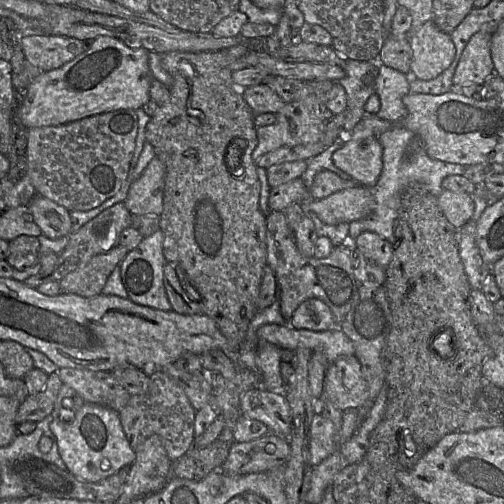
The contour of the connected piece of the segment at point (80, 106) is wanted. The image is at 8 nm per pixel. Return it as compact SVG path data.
M99 36L89 47L63 66L45 71L35 77L14 110L14 123L25 129L59 126L86 117L121 109L141 109L150 99L150 86L154 79L149 67L149 51L131 48L123 41L109 36Z

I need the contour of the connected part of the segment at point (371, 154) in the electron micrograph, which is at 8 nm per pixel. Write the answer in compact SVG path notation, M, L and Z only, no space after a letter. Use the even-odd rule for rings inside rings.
M349 134L334 151L332 160L357 184L372 187L378 181L383 167L382 146L377 138L350 139Z

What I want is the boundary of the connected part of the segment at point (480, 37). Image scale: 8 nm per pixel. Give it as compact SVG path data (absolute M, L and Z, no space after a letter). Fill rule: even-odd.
M475 33L465 46L453 77L454 87L470 84L483 85L495 74L491 56L492 35Z

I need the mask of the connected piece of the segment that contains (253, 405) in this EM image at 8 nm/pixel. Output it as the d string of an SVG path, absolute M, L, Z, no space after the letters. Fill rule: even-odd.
M255 387L245 392L240 400L242 417L265 424L270 433L288 439L292 432L292 414L282 392L271 392Z

